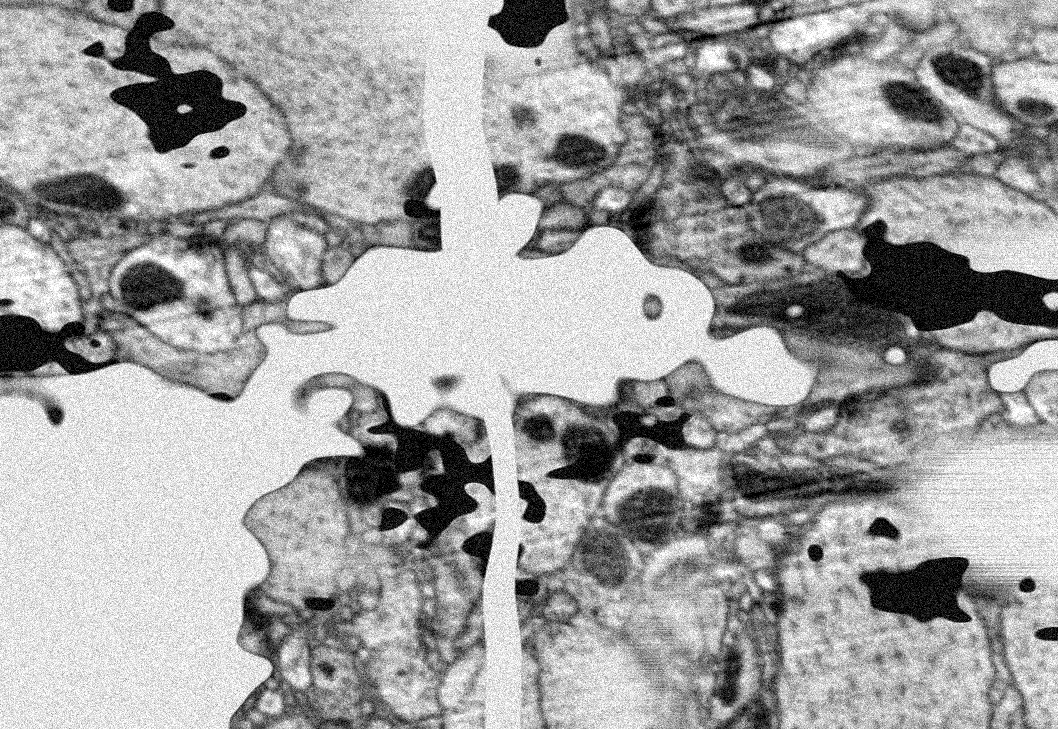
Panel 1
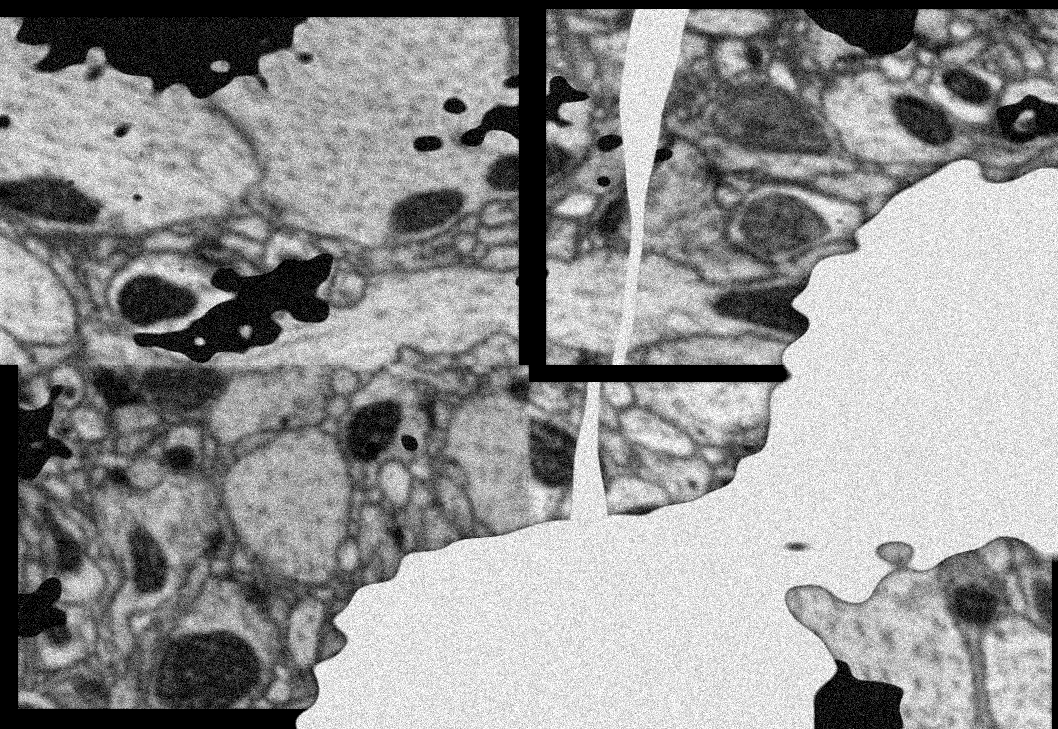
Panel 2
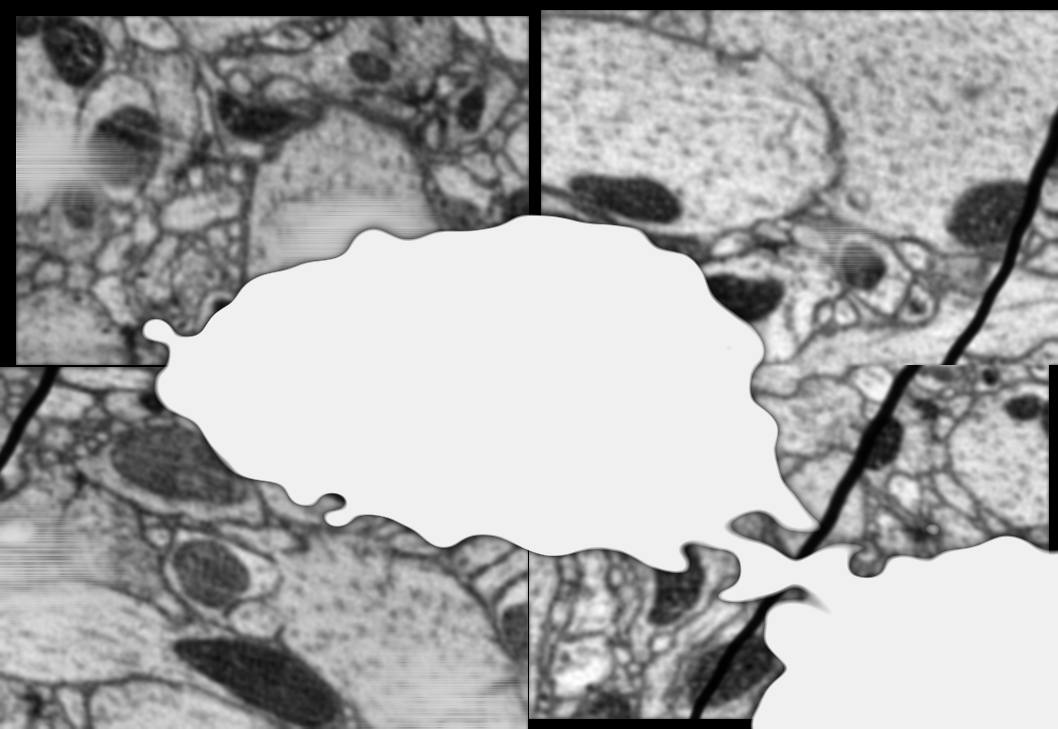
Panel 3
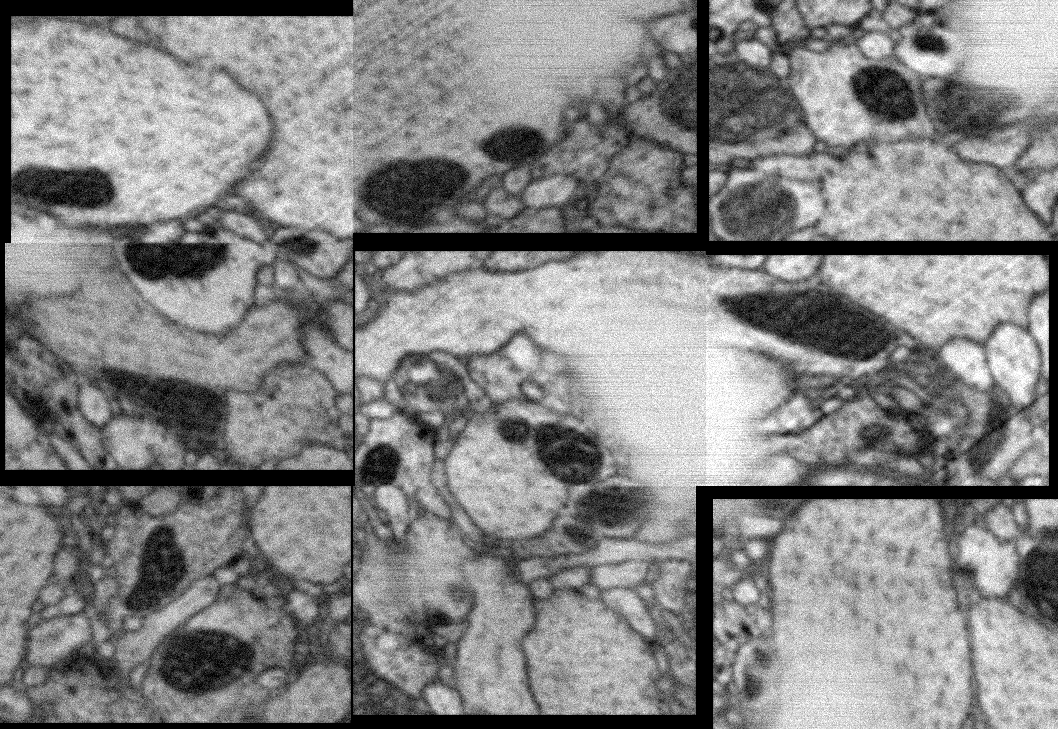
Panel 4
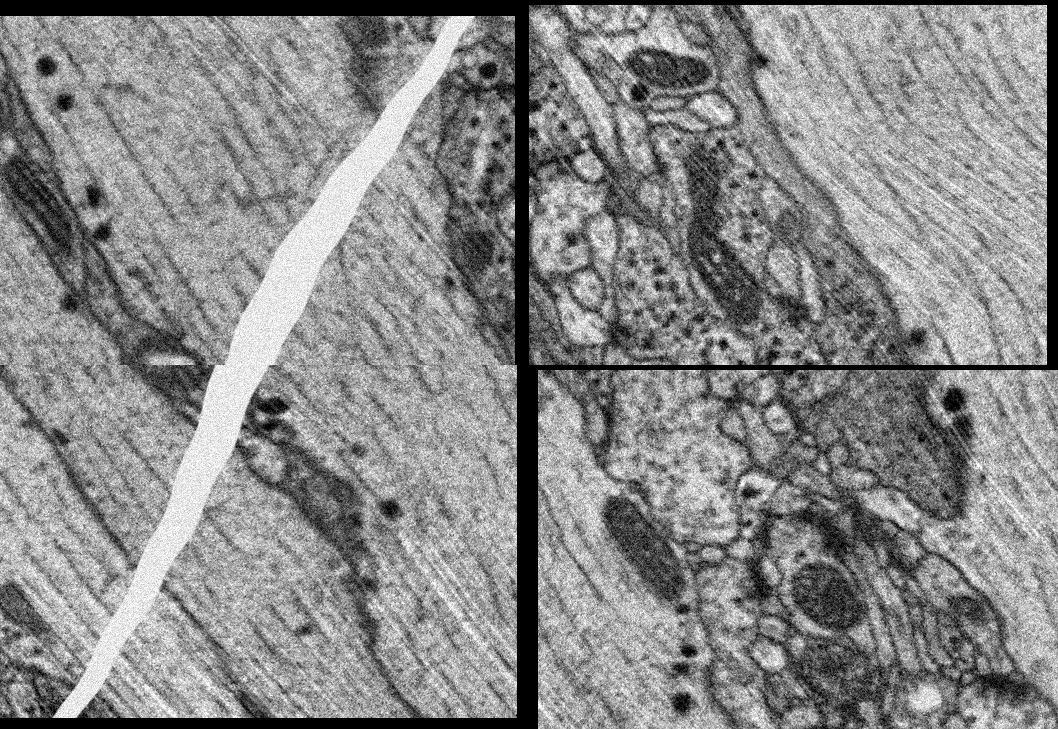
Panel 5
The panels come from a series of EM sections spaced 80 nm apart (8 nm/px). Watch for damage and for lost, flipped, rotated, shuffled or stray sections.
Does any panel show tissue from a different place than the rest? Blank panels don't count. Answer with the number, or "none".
5

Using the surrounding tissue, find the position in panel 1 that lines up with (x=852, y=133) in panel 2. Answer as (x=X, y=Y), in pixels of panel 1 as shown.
(x=834, y=121)

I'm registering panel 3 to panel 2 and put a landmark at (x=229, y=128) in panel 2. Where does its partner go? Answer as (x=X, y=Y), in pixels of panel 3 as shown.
(x=836, y=119)

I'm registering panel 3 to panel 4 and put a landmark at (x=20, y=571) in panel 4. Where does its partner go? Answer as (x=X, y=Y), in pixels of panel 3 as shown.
(x=533, y=590)

